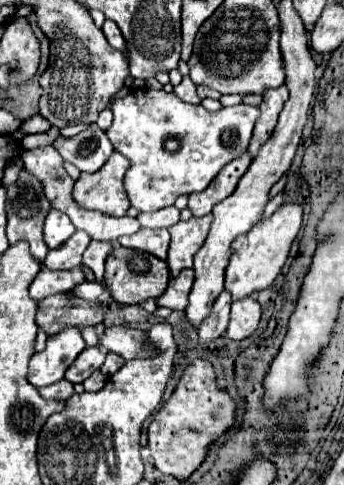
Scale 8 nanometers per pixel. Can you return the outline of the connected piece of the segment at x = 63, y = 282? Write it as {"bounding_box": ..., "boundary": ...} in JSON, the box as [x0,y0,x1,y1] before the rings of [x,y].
{"bounding_box":[30,264,86,300],"boundary":[[[80,264],[78,268],[70,268],[70,270],[50,270],[50,268],[42,268],[32,286],[30,286],[30,296],[36,300],[42,300],[50,294],[58,294],[58,292],[72,292],[78,284],[86,282],[84,276],[84,266]]]}

